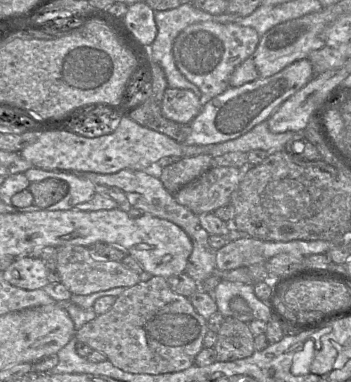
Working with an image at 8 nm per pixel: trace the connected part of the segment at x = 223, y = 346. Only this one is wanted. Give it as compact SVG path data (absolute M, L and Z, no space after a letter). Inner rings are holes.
M232 316L224 318L214 345L217 361L228 362L250 357L255 351L254 338L248 323Z

